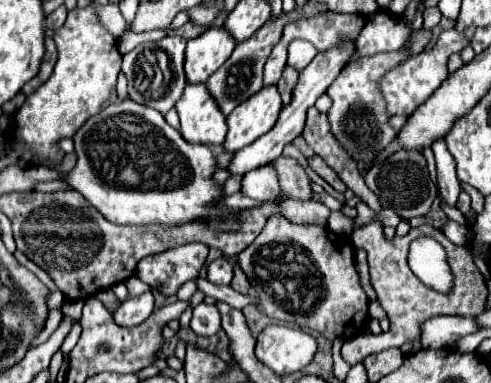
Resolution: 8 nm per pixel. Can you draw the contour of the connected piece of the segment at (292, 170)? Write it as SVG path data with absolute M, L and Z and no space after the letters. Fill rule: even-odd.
M280 156L274 162L274 168L278 170L278 178L280 178L280 186L282 192L288 198L296 198L296 200L310 200L310 178L306 176L304 168L288 156Z

